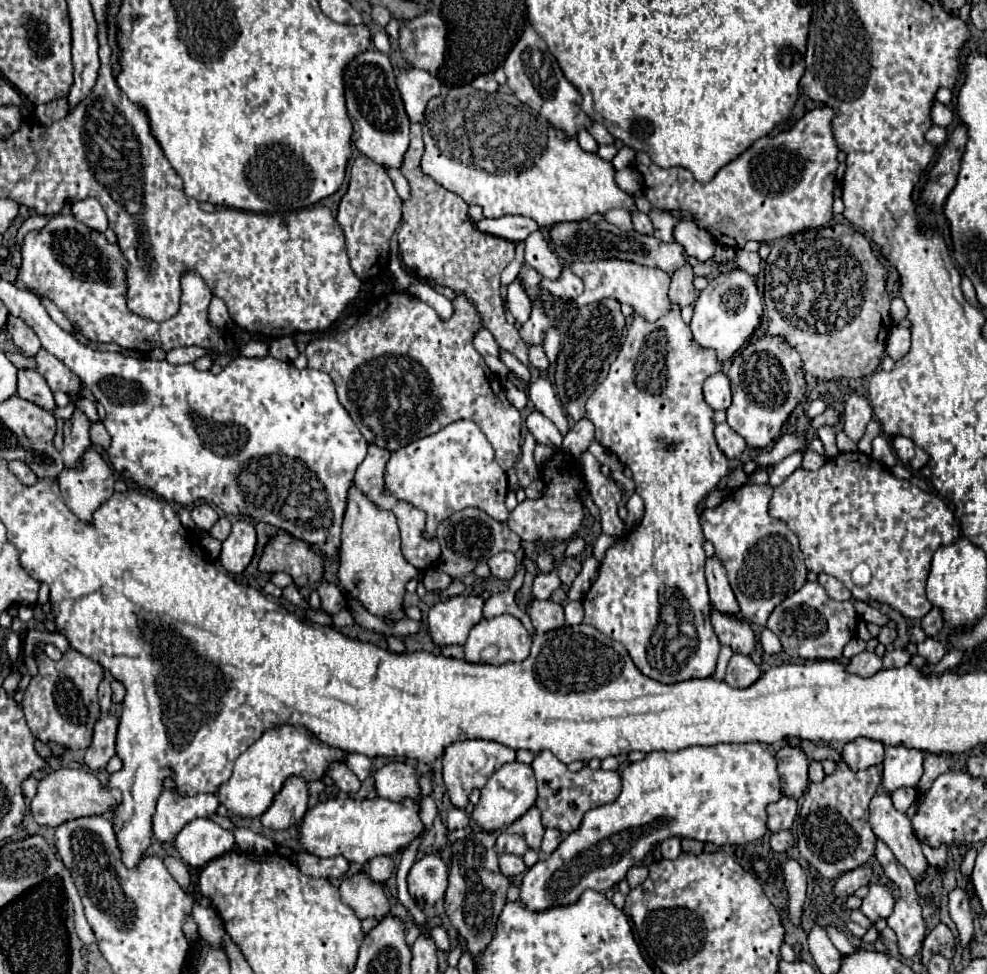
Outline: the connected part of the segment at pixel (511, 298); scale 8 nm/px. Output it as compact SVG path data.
M514 279L508 285L508 309L510 313L516 317L516 321L523 324L530 316L531 306L530 299L522 289L522 283L518 283L518 279Z

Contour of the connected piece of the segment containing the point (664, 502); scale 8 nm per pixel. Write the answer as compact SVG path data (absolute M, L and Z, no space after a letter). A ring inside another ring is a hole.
M668 313L656 323L634 315L608 377L586 401L586 417L596 427L596 441L618 455L632 471L636 493L642 497L646 511L640 524L606 551L598 577L582 599L584 621L614 641L620 641L634 665L660 683L710 677L720 651L718 637L710 627L712 605L704 577L704 535L696 513L696 505L728 475L728 459L714 439L714 411L702 395L702 383L718 371L722 371L722 361L714 351L694 343L690 327L682 321L680 313ZM646 391L650 391L650 401L646 401Z

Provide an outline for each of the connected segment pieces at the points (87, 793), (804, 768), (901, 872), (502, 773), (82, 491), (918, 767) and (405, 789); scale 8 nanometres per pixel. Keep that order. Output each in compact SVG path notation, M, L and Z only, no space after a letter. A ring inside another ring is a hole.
M58 769L58 771L52 771L52 773L44 775L38 781L38 791L36 791L34 799L30 801L30 811L32 811L34 821L38 825L58 827L58 825L62 825L66 821L72 821L72 819L78 819L78 817L102 815L102 813L110 811L112 805L116 805L120 799L122 799L120 791L106 789L104 785L100 785L96 775L92 775L90 771Z
M784 745L776 753L778 773L782 779L782 793L792 799L800 799L808 787L808 765L806 753L800 747Z
M878 841L876 843L876 859L880 861L882 869L884 869L884 875L896 883L896 887L900 889L898 893L898 899L896 899L896 907L894 907L894 913L886 919L888 921L888 927L898 935L898 947L900 947L900 953L905 958L914 957L924 941L924 935L926 935L926 925L924 925L924 919L922 919L922 905L920 905L920 895L916 891L916 883L914 879L910 877L910 873L896 861L896 857L892 855L892 851L882 843Z
M506 763L502 765L486 783L486 787L482 789L480 801L472 811L472 817L478 821L478 825L484 831L498 831L504 829L506 825L510 825L512 821L516 821L518 817L522 817L532 805L536 803L536 779L534 779L534 771L530 771L530 765L524 763Z
M90 447L80 459L80 467L66 467L58 475L58 483L68 509L78 519L90 521L94 509L114 493L114 471Z
M886 747L882 789L894 793L900 787L916 787L924 775L924 755L916 749Z
M392 761L376 771L376 791L378 797L390 801L402 801L404 797L420 799L418 771L404 761Z

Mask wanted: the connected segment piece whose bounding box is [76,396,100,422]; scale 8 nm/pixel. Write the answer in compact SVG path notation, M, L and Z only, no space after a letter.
M83 396L80 399L78 399L78 401L76 401L76 405L78 405L78 407L80 407L80 409L82 409L82 411L86 413L87 417L91 421L100 421L96 407L92 401Z

